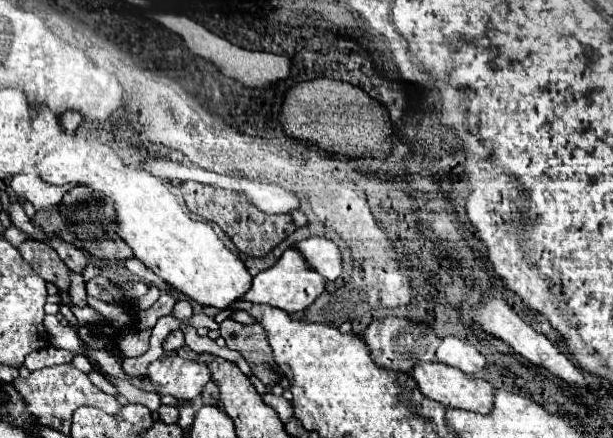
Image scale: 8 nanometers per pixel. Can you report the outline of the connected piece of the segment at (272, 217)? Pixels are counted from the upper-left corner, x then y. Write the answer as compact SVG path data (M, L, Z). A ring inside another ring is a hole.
M183 182L179 190L191 212L199 214L209 222L219 224L221 230L233 240L233 244L247 256L265 256L271 248L275 248L283 238L287 238L295 230L295 224L289 214L265 214L239 192L229 192L201 182Z

